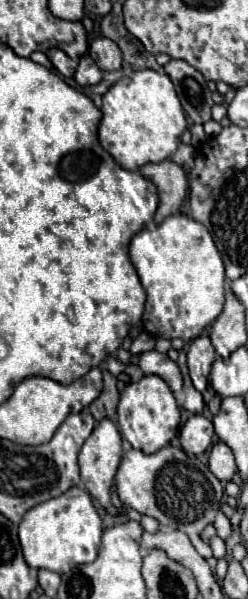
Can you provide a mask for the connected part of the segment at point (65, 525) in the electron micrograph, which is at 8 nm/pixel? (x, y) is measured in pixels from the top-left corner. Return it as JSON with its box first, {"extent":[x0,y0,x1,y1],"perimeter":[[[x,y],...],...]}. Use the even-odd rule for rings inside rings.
{"extent":[18,487,102,573],"perimeter":[[[80,487],[68,489],[64,495],[38,503],[36,507],[28,509],[18,537],[22,543],[24,559],[34,569],[48,569],[54,573],[66,573],[72,565],[92,563],[100,551],[100,537],[102,537],[102,519],[86,491]]]}

